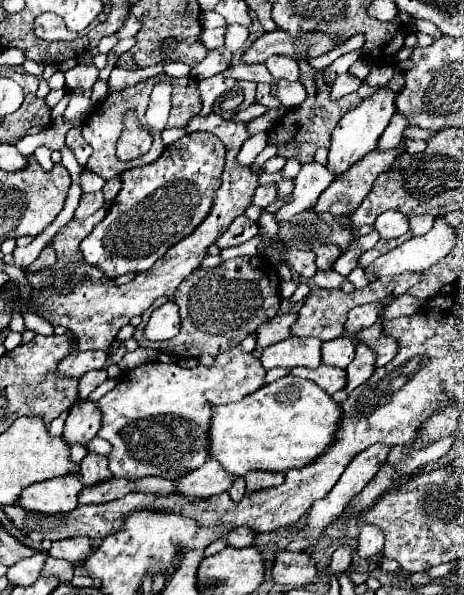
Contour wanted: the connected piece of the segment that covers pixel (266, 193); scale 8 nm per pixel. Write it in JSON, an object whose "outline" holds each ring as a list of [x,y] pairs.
{"outline":[[[260,185],[252,197],[252,203],[258,207],[266,207],[276,199],[276,187],[274,185]]]}

